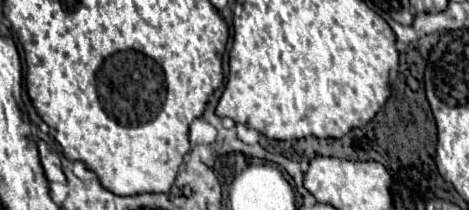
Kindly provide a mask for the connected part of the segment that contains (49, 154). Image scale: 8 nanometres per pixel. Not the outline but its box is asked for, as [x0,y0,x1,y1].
[39,141,65,183]

